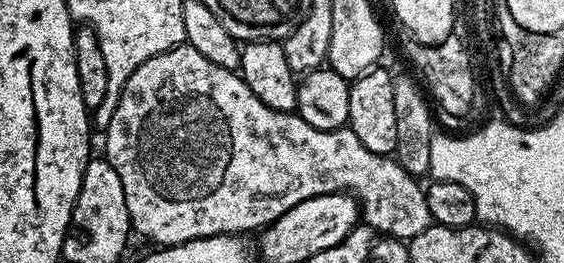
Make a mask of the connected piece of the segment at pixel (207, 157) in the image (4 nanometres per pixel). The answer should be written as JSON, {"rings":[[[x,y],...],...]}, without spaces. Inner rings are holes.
{"rings":[[[185,43],[140,63],[140,67],[136,67],[136,71],[128,75],[128,83],[124,83],[122,94],[116,103],[116,111],[104,130],[104,137],[106,137],[104,159],[116,171],[116,175],[120,175],[120,184],[124,186],[124,199],[128,203],[130,228],[137,236],[139,233],[140,236],[155,241],[153,244],[158,247],[183,245],[205,237],[246,235],[249,229],[258,231],[272,224],[280,215],[296,207],[296,203],[304,203],[304,199],[347,191],[353,194],[360,206],[361,220],[369,225],[375,234],[409,239],[420,235],[420,231],[424,231],[432,224],[425,188],[409,173],[406,173],[404,167],[400,167],[393,156],[368,151],[368,147],[364,147],[364,143],[360,143],[360,139],[356,139],[356,135],[348,127],[320,131],[312,127],[312,123],[304,123],[304,119],[298,116],[297,112],[281,113],[260,103],[260,99],[252,95],[252,91],[242,82],[241,76],[235,70],[225,69],[204,59],[204,55],[196,51],[196,47]]]}

